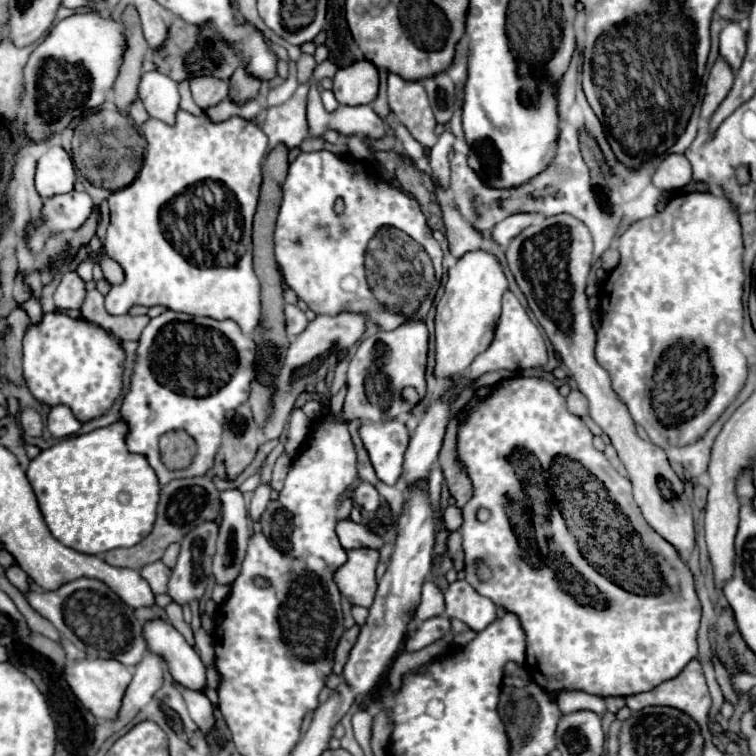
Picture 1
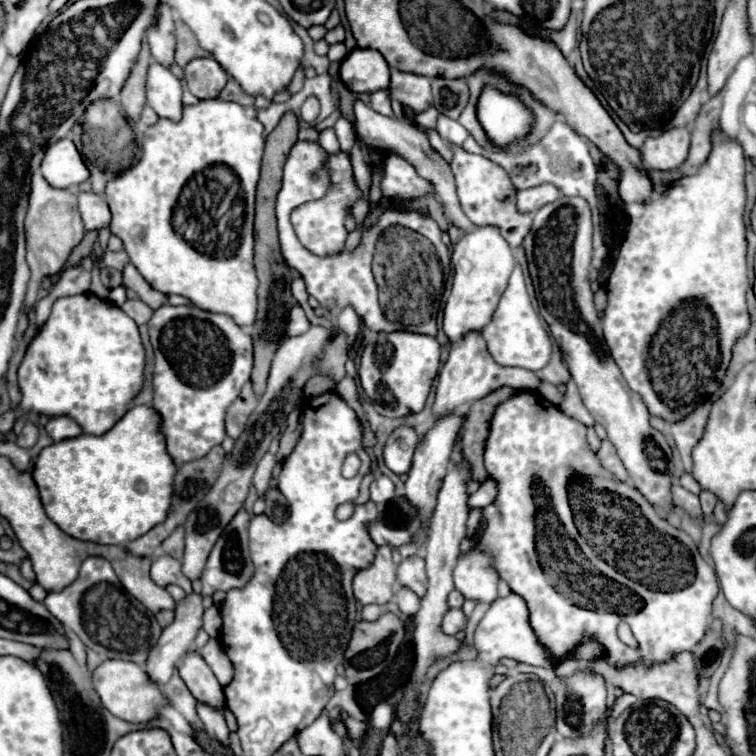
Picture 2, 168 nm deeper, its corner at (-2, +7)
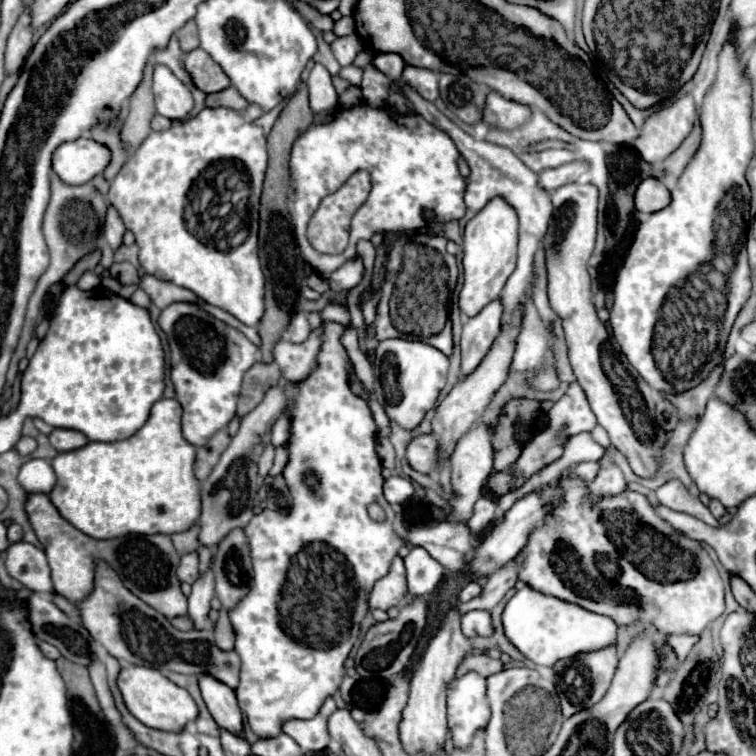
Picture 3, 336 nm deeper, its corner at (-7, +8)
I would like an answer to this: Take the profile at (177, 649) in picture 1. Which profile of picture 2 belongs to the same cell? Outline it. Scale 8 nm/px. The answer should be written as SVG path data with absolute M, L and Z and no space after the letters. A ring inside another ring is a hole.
M189 650L183 656L183 662L179 664L177 670L181 680L187 684L189 692L197 700L205 700L205 704L213 704L213 708L225 706L223 688L219 686L215 674L211 672L211 668L205 664L197 650Z

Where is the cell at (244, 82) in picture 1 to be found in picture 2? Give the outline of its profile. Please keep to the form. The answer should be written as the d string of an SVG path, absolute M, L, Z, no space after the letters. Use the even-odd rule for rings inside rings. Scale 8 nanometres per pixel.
M229 78L227 86L221 90L219 98L221 98L221 100L231 100L231 102L237 102L237 104L241 104L241 106L251 106L251 104L255 102L255 96L245 94L245 92L243 92L243 88L241 88L241 86L239 86L233 78Z

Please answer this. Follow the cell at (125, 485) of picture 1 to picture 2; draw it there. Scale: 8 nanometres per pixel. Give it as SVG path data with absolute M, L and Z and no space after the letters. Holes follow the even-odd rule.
M133 406L101 436L81 434L43 448L35 458L31 476L39 488L47 516L65 534L95 544L127 544L165 520L171 504L175 470L173 460L169 460L165 452L165 440L161 440L161 432L157 432L157 412L153 412L151 406Z

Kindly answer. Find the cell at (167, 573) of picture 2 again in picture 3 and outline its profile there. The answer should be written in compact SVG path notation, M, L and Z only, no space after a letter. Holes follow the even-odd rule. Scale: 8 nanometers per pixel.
M196 551L182 557L180 567L176 569L176 575L180 581L186 581L186 583L194 583L198 579L200 571L198 571L198 553Z

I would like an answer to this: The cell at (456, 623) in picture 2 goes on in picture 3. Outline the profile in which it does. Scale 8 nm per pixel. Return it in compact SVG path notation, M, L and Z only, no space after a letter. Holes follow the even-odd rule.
M470 611L462 617L462 633L466 637L492 637L494 625L488 611Z

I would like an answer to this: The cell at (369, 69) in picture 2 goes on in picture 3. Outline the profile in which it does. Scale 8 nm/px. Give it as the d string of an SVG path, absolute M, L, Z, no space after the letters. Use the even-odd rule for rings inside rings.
M378 53L374 57L374 65L376 65L376 69L380 69L390 79L400 79L400 75L402 75L402 71L406 67L404 59L400 55L396 55L396 53Z

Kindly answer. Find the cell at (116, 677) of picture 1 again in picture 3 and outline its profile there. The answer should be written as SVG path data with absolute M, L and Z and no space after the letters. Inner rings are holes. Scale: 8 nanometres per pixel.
M134 665L124 667L118 677L118 687L120 687L124 703L132 711L132 715L152 729L178 733L186 727L186 723L190 723L198 717L198 705L194 703L190 693L186 689L178 687L176 683L172 683L158 669L134 667Z

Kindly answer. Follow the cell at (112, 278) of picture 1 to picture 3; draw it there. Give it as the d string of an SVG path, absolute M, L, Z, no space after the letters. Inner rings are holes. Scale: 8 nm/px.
M152 275L142 277L140 287L150 295L150 299L152 299L160 309L166 309L166 307L168 307L170 303L174 303L174 301L186 301L186 303L204 305L204 299L200 299L196 293L192 293L192 291L188 291L188 289L184 289L184 287L178 287L178 285L174 285L174 283L156 279L156 277L152 277Z

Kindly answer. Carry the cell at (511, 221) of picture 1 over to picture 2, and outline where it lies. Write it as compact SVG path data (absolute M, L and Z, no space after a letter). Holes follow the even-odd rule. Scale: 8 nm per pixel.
M551 184L527 188L527 190L517 192L517 210L523 214L529 214L529 212L535 212L549 202L555 202L559 196L561 196L561 192Z

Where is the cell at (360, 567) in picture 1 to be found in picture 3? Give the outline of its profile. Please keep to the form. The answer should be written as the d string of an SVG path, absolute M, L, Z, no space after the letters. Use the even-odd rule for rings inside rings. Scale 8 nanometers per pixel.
M396 557L390 567L390 573L374 585L370 593L370 609L388 611L390 607L402 607L406 595L408 595L408 587L406 587L404 561L402 557Z

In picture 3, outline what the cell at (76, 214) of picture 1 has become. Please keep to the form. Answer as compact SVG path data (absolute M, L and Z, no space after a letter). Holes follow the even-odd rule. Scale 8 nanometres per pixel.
M108 207L108 215L106 215L106 225L104 225L104 237L110 243L110 247L116 251L122 245L122 237L124 237L124 223L118 215L118 211L114 207Z

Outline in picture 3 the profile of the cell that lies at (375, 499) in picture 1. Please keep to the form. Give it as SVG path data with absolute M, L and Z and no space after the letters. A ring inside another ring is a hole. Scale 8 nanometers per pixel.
M388 477L384 483L384 495L390 505L404 503L414 497L414 485L406 477Z

